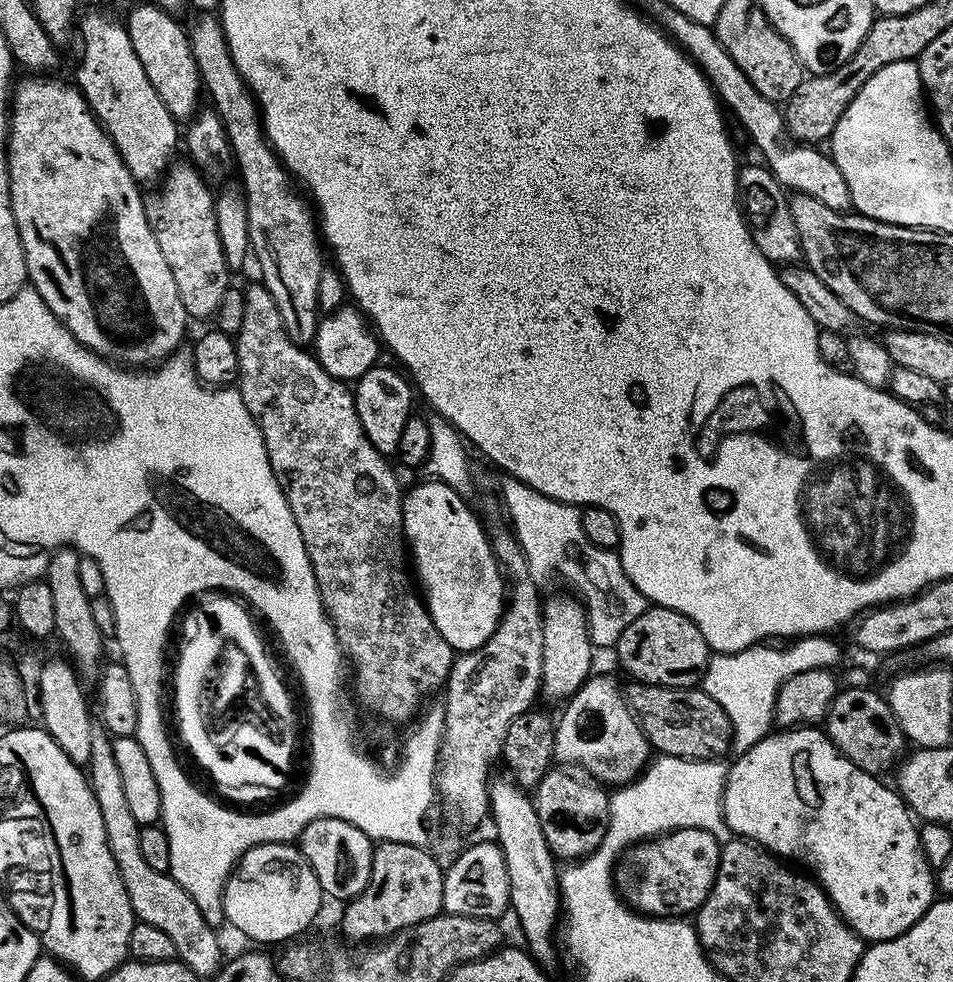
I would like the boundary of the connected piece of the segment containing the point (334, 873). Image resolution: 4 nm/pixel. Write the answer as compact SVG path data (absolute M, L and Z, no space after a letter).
M318 818L300 831L298 847L314 870L325 897L333 896L339 902L347 902L366 890L370 882L374 841L358 826L342 818Z

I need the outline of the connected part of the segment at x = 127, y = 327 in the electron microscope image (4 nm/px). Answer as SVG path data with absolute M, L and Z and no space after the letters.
M28 74L24 81L15 85L10 96L10 131L8 133L8 181L10 182L10 206L14 222L18 226L20 241L24 247L24 257L28 267L31 287L46 302L46 306L74 334L79 344L85 344L91 352L96 352L105 360L117 366L156 366L177 351L184 340L184 331L190 325L188 311L178 298L178 286L174 283L174 274L158 250L156 236L152 233L152 221L149 209L144 209L144 200L140 197L141 185L130 174L130 170L120 151L116 148L107 130L100 125L92 113L92 107L85 100L75 83L55 80L52 74Z

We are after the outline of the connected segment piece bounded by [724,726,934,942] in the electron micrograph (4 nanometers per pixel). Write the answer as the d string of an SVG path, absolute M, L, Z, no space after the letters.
M819 727L789 728L777 731L775 734L765 736L764 739L759 740L754 746L750 746L745 752L739 753L735 757L737 760L728 768L728 777L724 783L724 822L728 826L729 833L745 840L751 840L753 844L760 845L769 853L787 858L789 861L804 859L812 867L810 872L816 883L824 889L840 917L855 930L861 940L879 942L901 936L910 926L914 926L914 922L923 918L926 909L934 903L934 895L932 896L932 892L934 893L934 872L928 867L924 851L920 849L920 833L913 813L895 787L889 786L887 788L880 776L872 776L866 770L854 766L854 762L846 759Z

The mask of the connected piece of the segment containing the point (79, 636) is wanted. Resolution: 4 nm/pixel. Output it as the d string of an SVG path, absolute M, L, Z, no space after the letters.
M75 547L59 548L48 558L48 571L46 579L50 586L50 594L54 601L54 626L58 640L68 647L67 655L74 665L77 673L95 673L101 667L100 655L104 652L106 638L98 630L94 617L90 611L92 597L86 594L78 578L78 562L81 555Z

